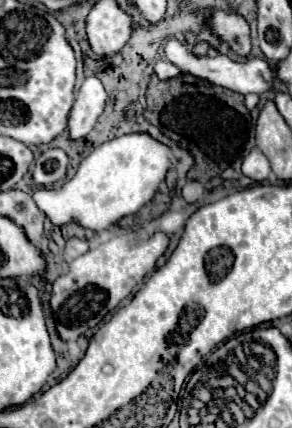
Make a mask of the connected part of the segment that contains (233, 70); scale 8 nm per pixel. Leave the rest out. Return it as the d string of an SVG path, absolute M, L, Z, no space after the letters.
M170 38L168 42L164 42L164 50L166 50L166 58L178 66L182 72L188 72L192 76L198 76L198 78L204 78L216 86L222 86L222 88L228 88L232 92L240 92L240 94L250 94L250 92L256 92L256 94L262 94L266 90L270 90L272 82L274 82L274 72L270 68L270 64L266 60L260 60L260 58L250 58L248 62L232 62L228 56L216 56L216 58L206 58L206 56L194 56L190 52L190 48L186 48L184 42L180 40L174 40Z

